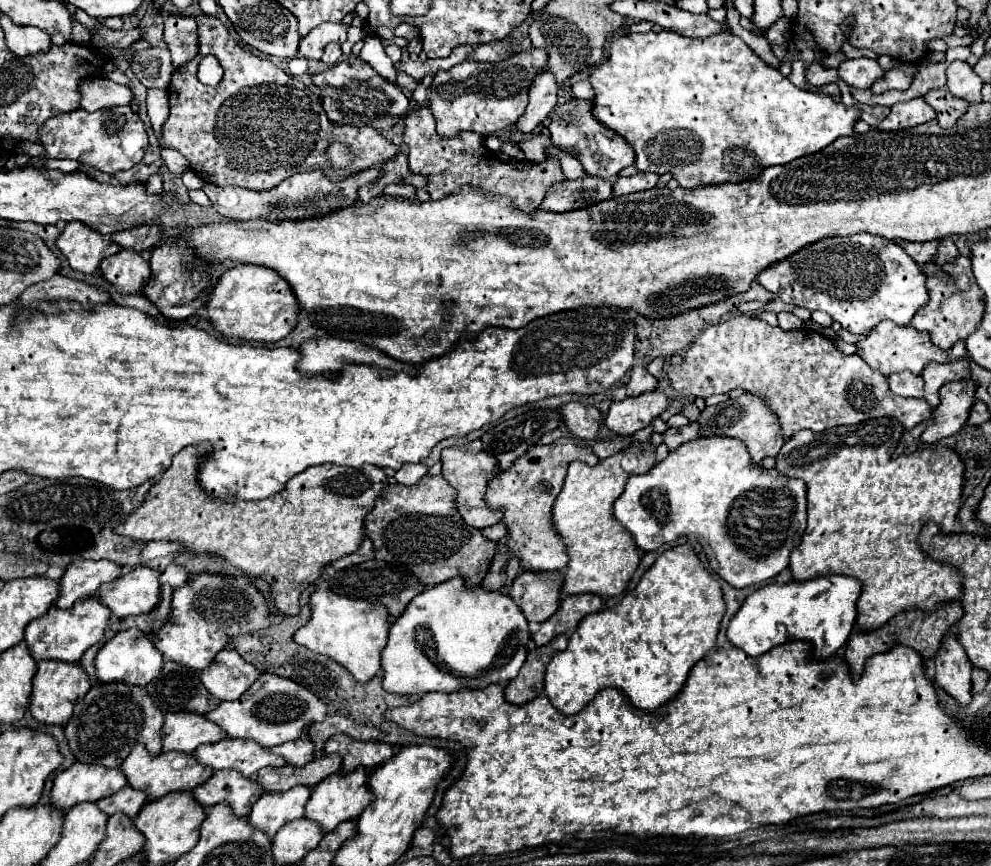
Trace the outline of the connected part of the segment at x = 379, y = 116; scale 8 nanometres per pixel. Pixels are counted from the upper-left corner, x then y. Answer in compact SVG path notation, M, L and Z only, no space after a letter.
M350 55L348 59L342 59L334 67L316 73L314 85L320 89L322 105L336 125L352 125L352 127L372 127L372 129L394 129L396 123L402 123L406 113L410 111L408 97L396 87L396 83L390 83L382 75L374 71L372 65L364 63L360 57Z

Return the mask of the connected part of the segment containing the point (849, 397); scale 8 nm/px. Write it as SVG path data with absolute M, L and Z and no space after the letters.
M738 315L732 319L726 319L718 325L708 327L694 345L686 351L684 363L680 367L668 369L668 377L672 387L680 395L692 395L692 397L710 397L716 393L728 393L732 389L742 389L748 393L756 393L766 401L770 411L780 419L782 437L790 439L794 433L810 429L810 431L826 431L838 425L856 425L868 419L880 419L890 417L904 425L904 429L912 429L920 421L930 419L932 407L924 399L910 399L894 395L888 387L888 381L882 373L868 367L858 355L844 355L836 349L836 345L804 327L796 331L784 331L780 327L772 327L766 321L754 317L754 315Z

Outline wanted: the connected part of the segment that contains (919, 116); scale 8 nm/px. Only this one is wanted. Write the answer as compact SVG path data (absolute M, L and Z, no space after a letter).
M918 97L912 101L892 105L890 115L878 125L878 129L880 131L900 131L900 129L922 125L932 119L936 119L936 111L922 97Z

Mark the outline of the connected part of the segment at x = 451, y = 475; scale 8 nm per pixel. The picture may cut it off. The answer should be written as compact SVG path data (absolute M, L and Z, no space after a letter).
M476 439L468 447L466 445L454 445L442 451L442 475L444 479L456 489L456 509L460 511L462 519L476 529L484 529L488 525L494 525L502 519L498 511L492 511L484 503L484 493L486 493L486 483L498 473L498 465L494 463L492 455L488 455L482 449L482 441Z

